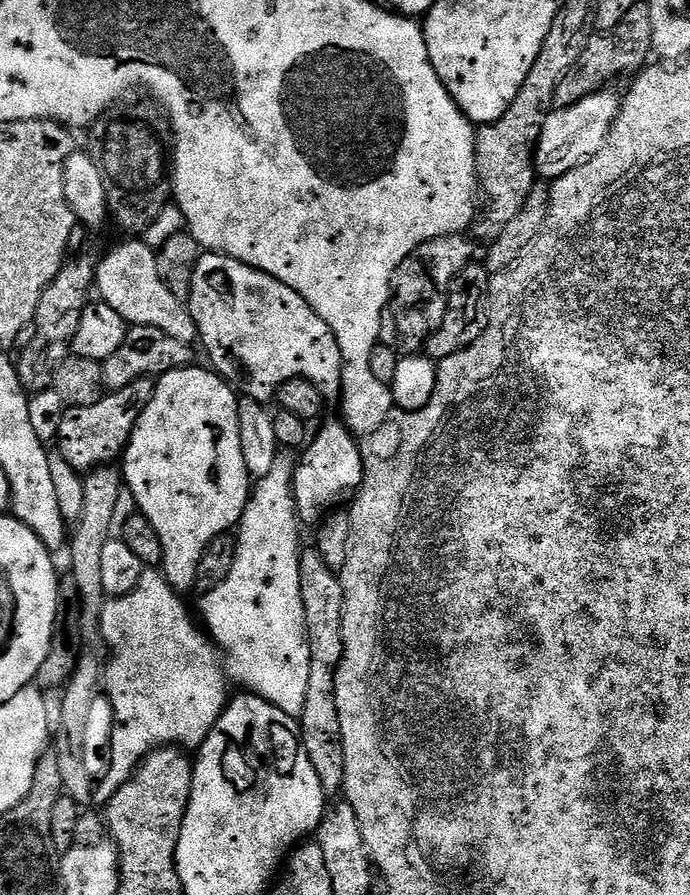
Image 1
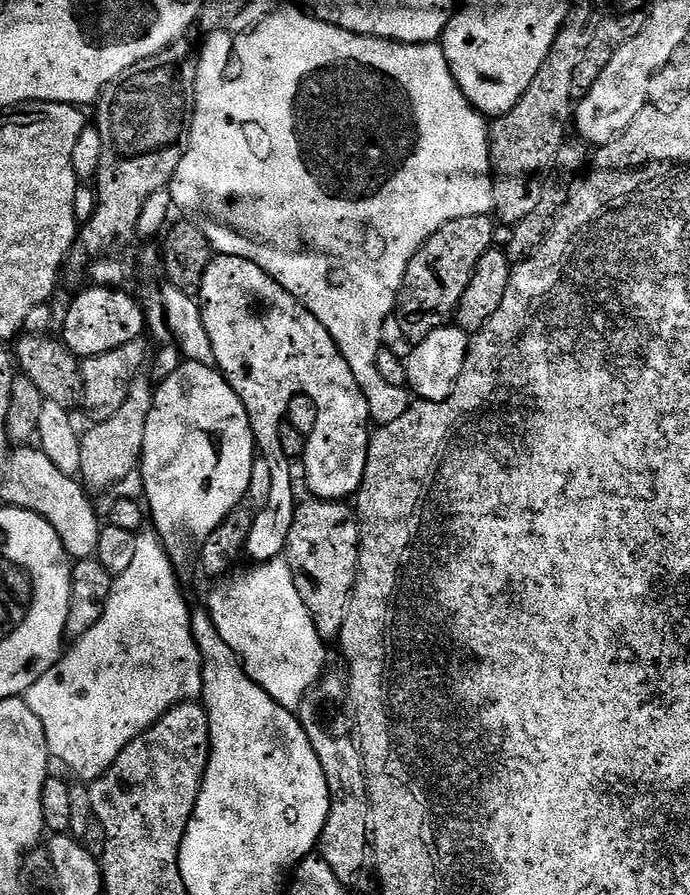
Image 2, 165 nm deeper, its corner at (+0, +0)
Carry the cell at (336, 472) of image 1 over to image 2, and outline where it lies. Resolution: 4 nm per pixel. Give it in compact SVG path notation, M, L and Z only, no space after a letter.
M213 255L210 266L206 266L206 274L202 274L198 303L202 310L202 322L206 322L206 334L210 334L210 346L214 346L216 368L224 375L234 394L238 394L252 423L259 459L270 466L270 502L253 515L246 549L247 555L253 556L253 561L267 562L283 557L294 511L292 484L288 481L290 461L286 454L282 454L282 441L278 438L280 425L286 420L289 402L296 396L308 396L318 410L318 426L314 426L306 438L306 461L312 471L308 484L312 487L311 495L315 499L333 499L337 502L355 497L366 474L370 439L368 403L358 386L358 378L354 378L354 370L350 370L326 326L322 326L322 322L318 322L318 318L314 318L314 314L310 314L310 310L299 304L281 284L274 282L266 270L254 266L254 262L246 258Z

